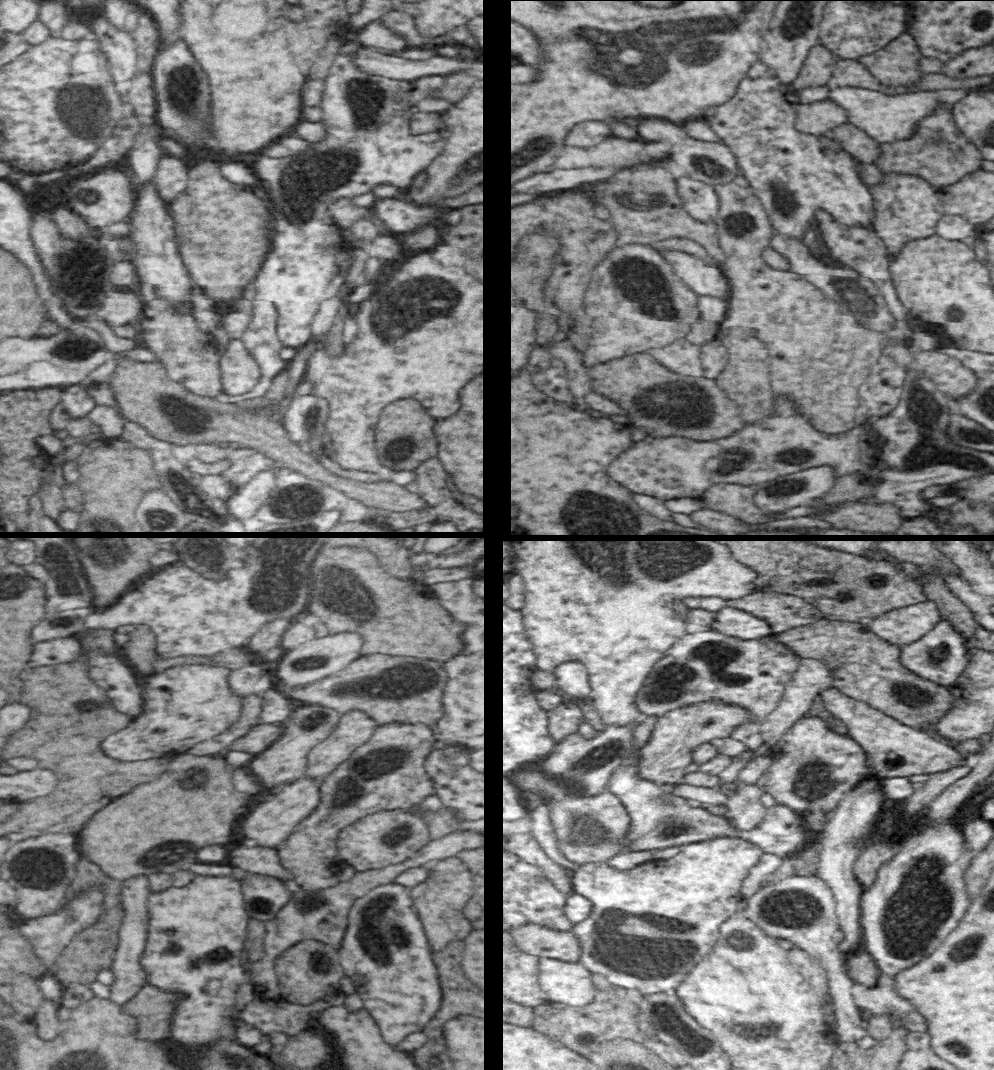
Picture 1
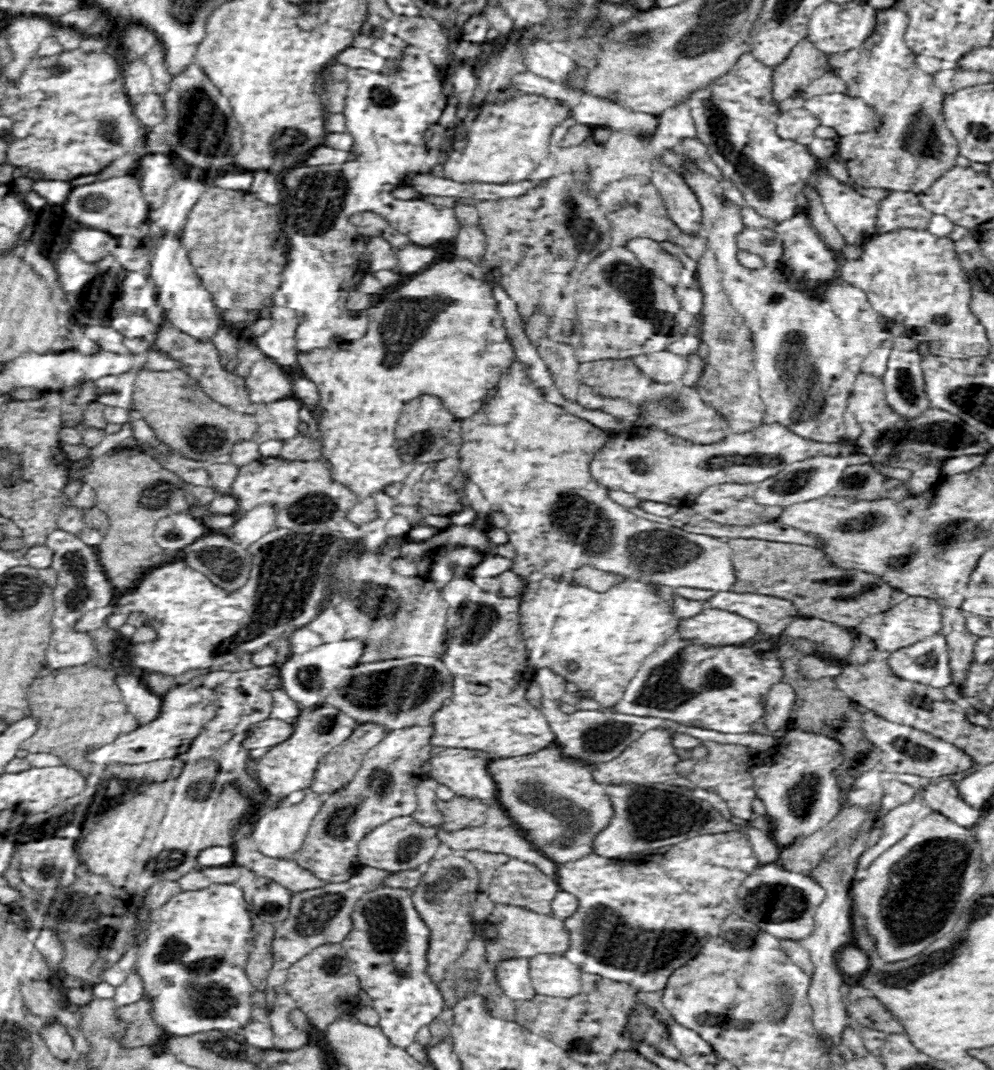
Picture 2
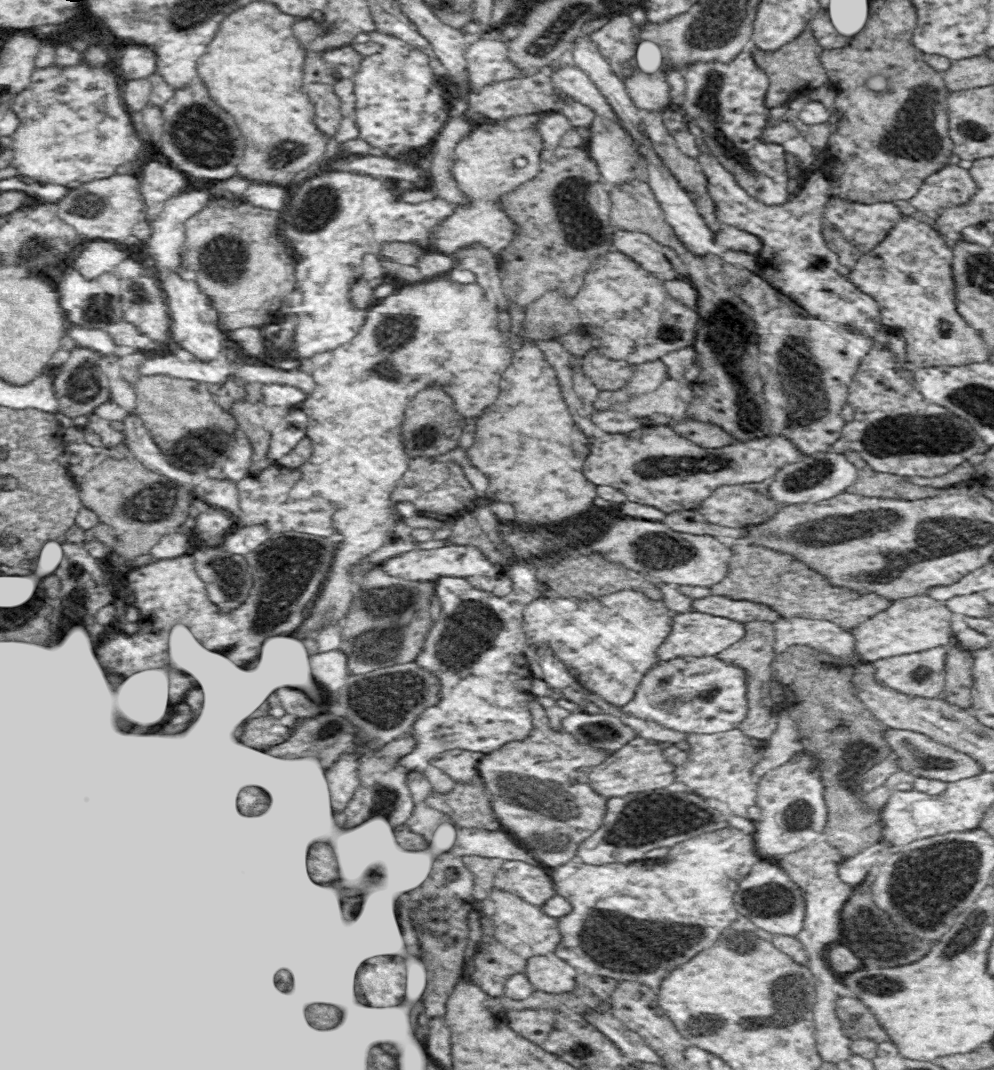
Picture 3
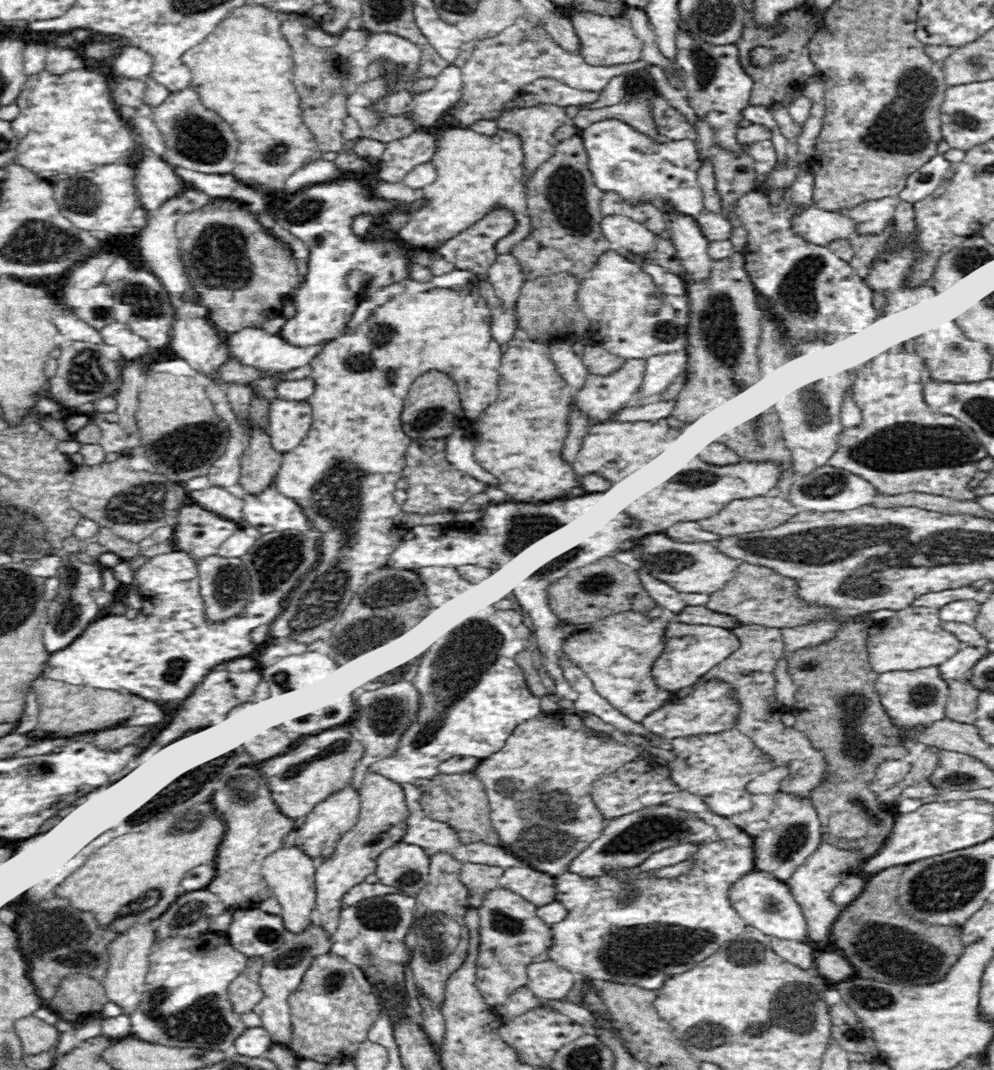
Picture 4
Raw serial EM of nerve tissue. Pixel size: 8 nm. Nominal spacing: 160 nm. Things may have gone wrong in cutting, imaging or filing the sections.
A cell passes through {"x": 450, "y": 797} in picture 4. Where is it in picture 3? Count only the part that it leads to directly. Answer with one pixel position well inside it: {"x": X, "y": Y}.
{"x": 470, "y": 806}

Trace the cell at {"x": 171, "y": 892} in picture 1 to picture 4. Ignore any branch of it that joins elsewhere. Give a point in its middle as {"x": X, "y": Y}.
{"x": 186, "y": 1000}

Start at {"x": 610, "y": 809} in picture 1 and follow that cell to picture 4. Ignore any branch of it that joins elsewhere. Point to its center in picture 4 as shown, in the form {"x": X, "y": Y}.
{"x": 547, "y": 771}

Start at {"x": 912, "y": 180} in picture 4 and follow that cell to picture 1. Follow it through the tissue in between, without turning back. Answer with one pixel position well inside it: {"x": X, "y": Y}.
{"x": 982, "y": 195}

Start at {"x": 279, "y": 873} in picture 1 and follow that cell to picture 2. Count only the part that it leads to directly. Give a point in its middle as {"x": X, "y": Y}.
{"x": 289, "y": 875}

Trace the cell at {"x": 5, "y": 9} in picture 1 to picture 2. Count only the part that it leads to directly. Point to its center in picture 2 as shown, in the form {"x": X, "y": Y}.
{"x": 24, "y": 36}

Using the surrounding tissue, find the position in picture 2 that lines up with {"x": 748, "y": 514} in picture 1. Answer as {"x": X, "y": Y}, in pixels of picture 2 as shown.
{"x": 735, "y": 514}

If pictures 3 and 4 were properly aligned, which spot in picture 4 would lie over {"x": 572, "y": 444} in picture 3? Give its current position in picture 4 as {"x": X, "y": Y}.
{"x": 567, "y": 436}

